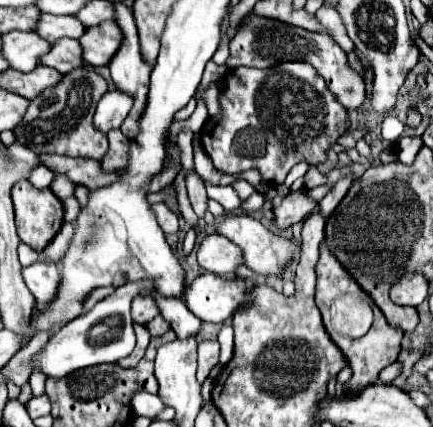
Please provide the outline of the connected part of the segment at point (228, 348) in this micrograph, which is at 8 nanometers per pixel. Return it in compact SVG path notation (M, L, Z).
M225 323L219 331L219 343L221 343L221 365L225 365L233 357L233 327Z

